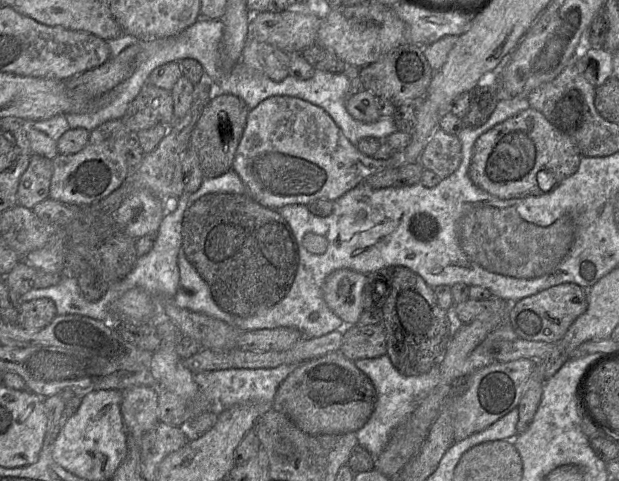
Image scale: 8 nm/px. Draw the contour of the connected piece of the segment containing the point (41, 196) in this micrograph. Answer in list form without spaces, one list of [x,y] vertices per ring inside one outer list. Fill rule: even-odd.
[[[32,154],[29,165],[19,180],[17,205],[31,209],[49,198],[53,173],[52,160]]]

